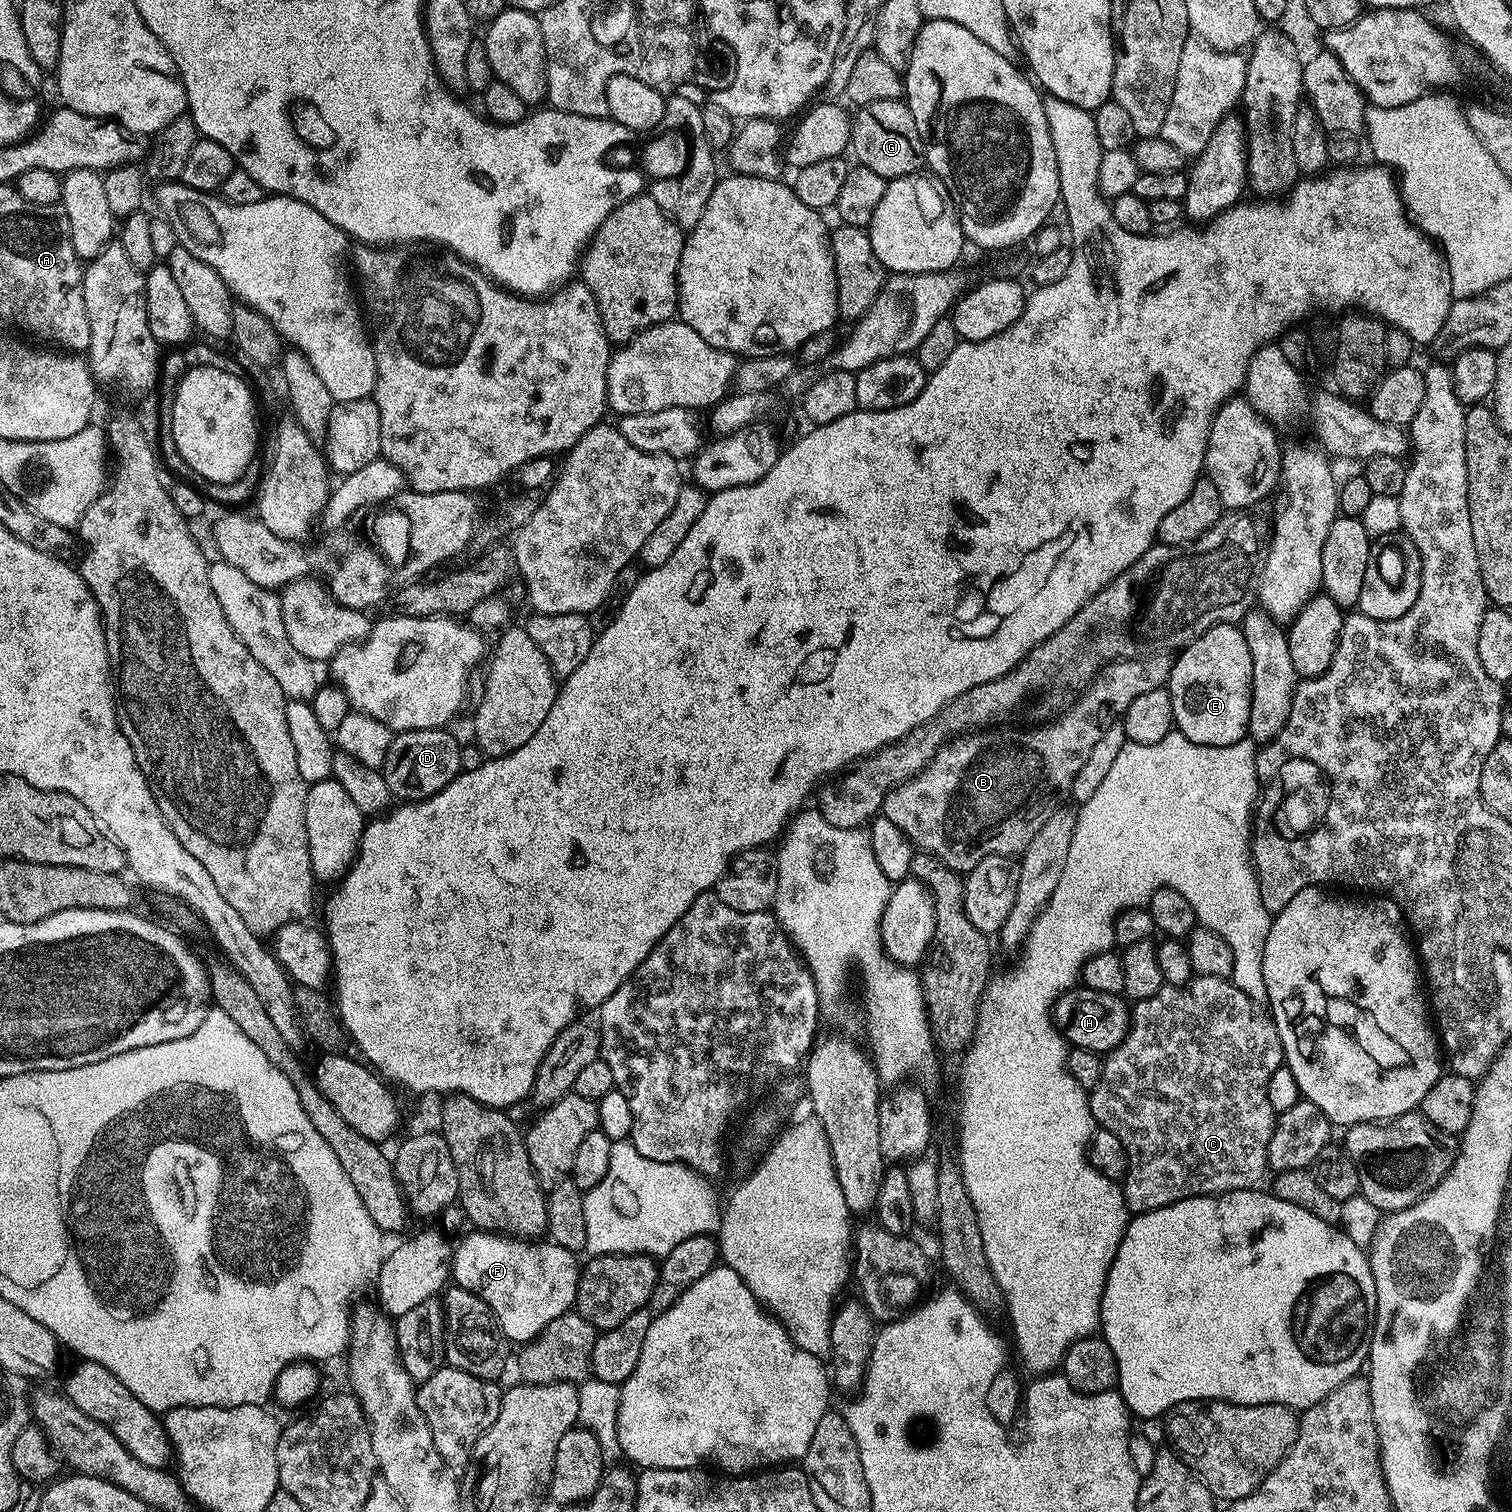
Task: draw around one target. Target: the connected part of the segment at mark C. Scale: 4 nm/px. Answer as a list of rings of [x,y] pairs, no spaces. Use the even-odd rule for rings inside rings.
[[[1196,976],[1180,988],[1165,986],[1158,990],[1158,994],[1154,994],[1154,998],[1135,1001],[1130,1008],[1126,1038],[1103,1057],[1102,1063],[1102,1078],[1098,1086],[1091,1089],[1088,1105],[1097,1125],[1110,1130],[1110,1134],[1118,1134],[1118,1142],[1122,1142],[1126,1150],[1128,1173],[1124,1175],[1122,1187],[1129,1213],[1158,1210],[1162,1206],[1170,1206],[1191,1196],[1219,1196],[1222,1192],[1237,1192],[1243,1188],[1255,1189],[1259,1185],[1256,1183],[1263,1178],[1269,1167],[1268,1147],[1278,1115],[1269,1098],[1270,1078],[1274,1077],[1274,1072],[1284,1064],[1284,1047],[1278,1038],[1271,1011],[1265,1010],[1257,1001],[1242,994],[1242,990],[1238,990],[1238,986],[1234,986],[1231,979]]]

